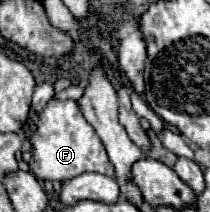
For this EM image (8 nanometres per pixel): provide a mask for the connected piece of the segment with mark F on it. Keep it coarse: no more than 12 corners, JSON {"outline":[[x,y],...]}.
{"outline":[[53,98],[29,136],[31,172],[113,174],[75,100]]}

